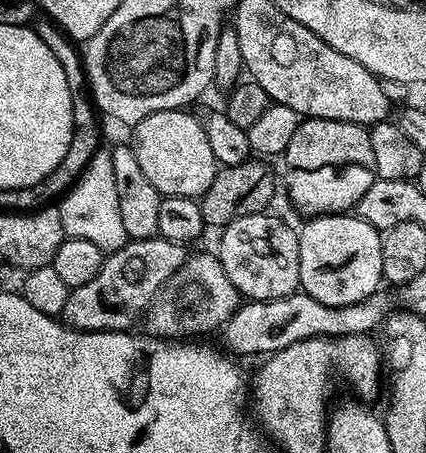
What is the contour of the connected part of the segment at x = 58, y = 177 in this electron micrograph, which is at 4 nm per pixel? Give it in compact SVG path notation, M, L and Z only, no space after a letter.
M43 19L40 25L37 25L37 31L41 35L41 39L45 39L45 43L49 47L49 51L53 51L53 55L57 55L57 59L61 63L61 67L65 67L65 79L69 79L69 91L73 100L73 119L75 120L75 134L69 143L69 151L65 151L65 159L61 159L61 163L52 172L55 174L55 181L51 181L51 185L47 185L47 193L53 193L58 198L60 195L66 194L67 190L79 180L79 176L83 174L83 168L91 162L92 155L101 147L99 141L99 125L95 122L97 118L97 110L90 100L81 101L79 96L88 92L89 86L85 76L85 66L81 60L80 54L77 52L76 46L61 32L58 25L50 20Z

